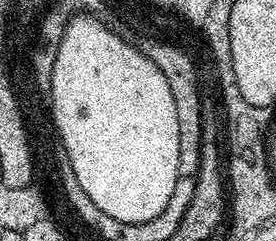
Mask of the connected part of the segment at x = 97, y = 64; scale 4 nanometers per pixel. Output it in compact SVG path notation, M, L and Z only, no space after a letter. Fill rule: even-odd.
M70 16L69 22L62 33L62 39L59 41L58 54L55 55L55 63L51 72L50 103L48 107L48 112L51 114L52 128L70 157L70 165L74 169L74 175L79 179L80 186L87 191L87 195L91 197L91 202L96 207L106 212L107 215L124 222L149 221L159 211L163 211L163 207L169 201L171 191L175 187L179 176L179 119L175 116L175 98L171 96L171 87L167 83L167 78L163 76L163 71L159 71L159 67L155 67L155 63L150 59L144 48L138 47L132 40L129 42L130 38L128 36L117 34L100 16L79 16L81 17Z

